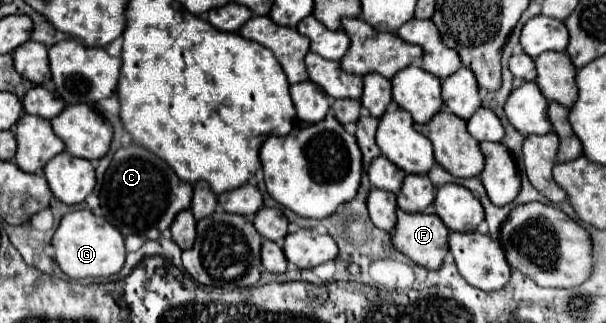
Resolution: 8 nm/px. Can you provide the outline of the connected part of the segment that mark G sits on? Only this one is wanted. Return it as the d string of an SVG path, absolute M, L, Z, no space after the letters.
M90 209L72 211L64 215L52 237L52 245L56 249L54 261L72 279L110 277L118 273L126 261L126 245L124 245L122 233L106 219L96 217Z

